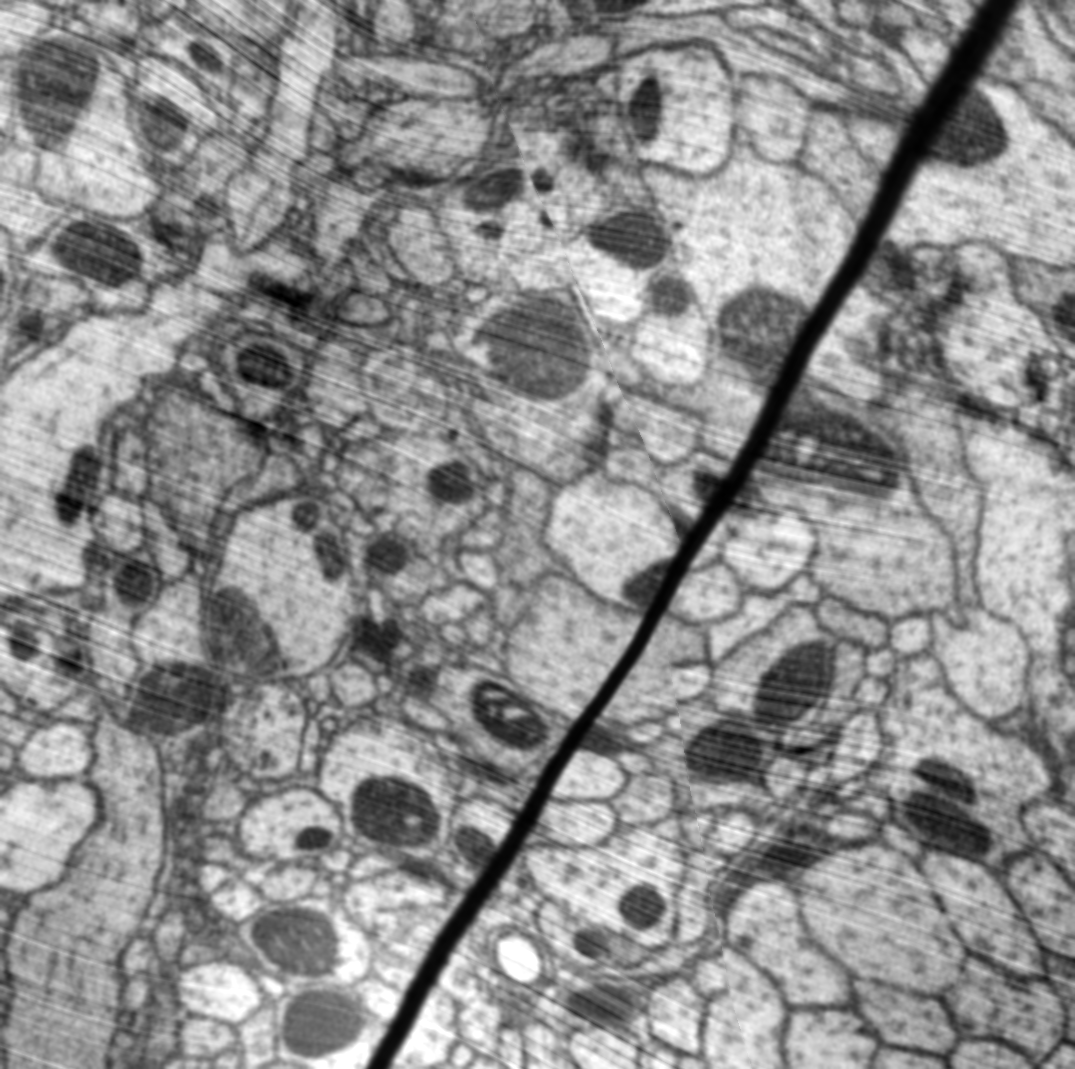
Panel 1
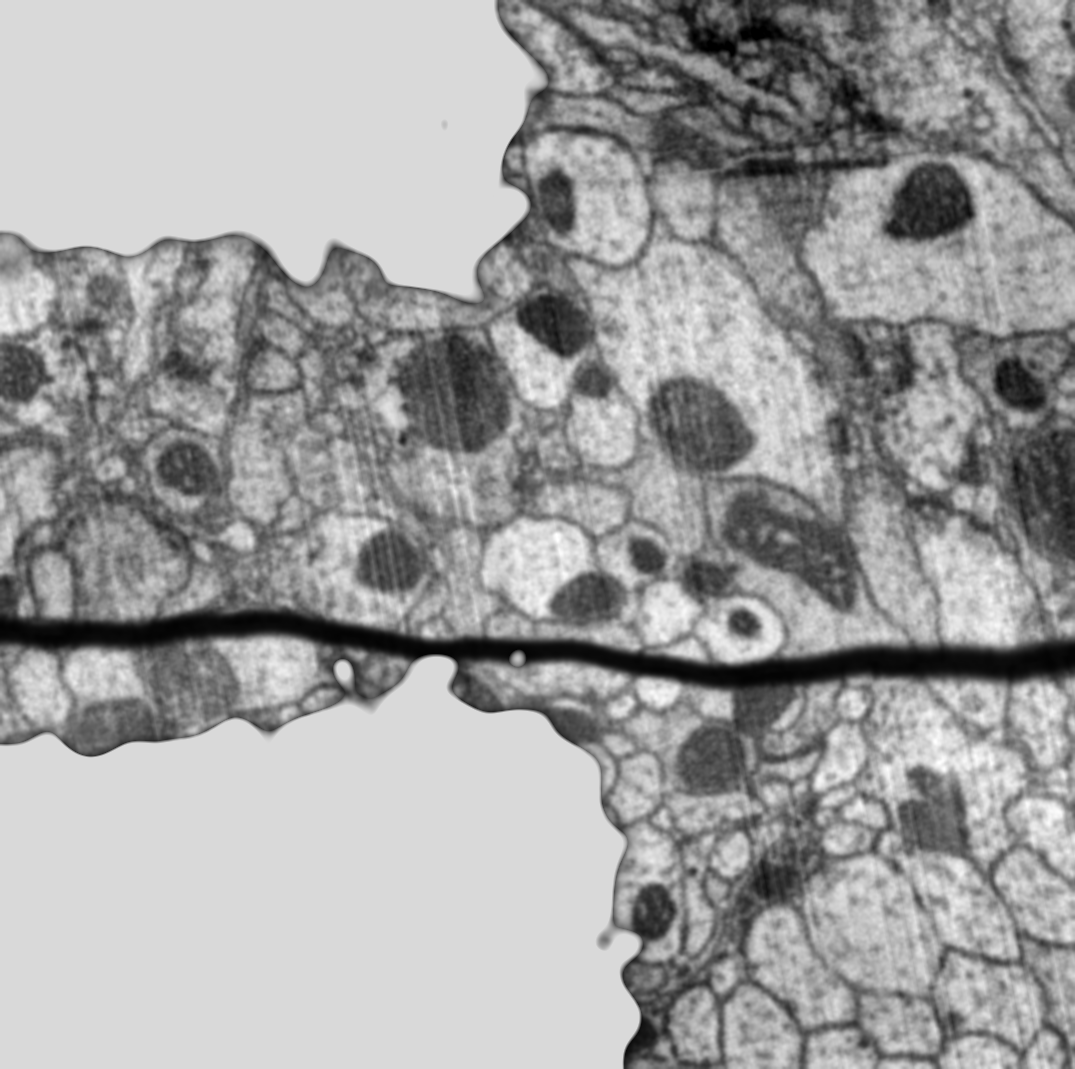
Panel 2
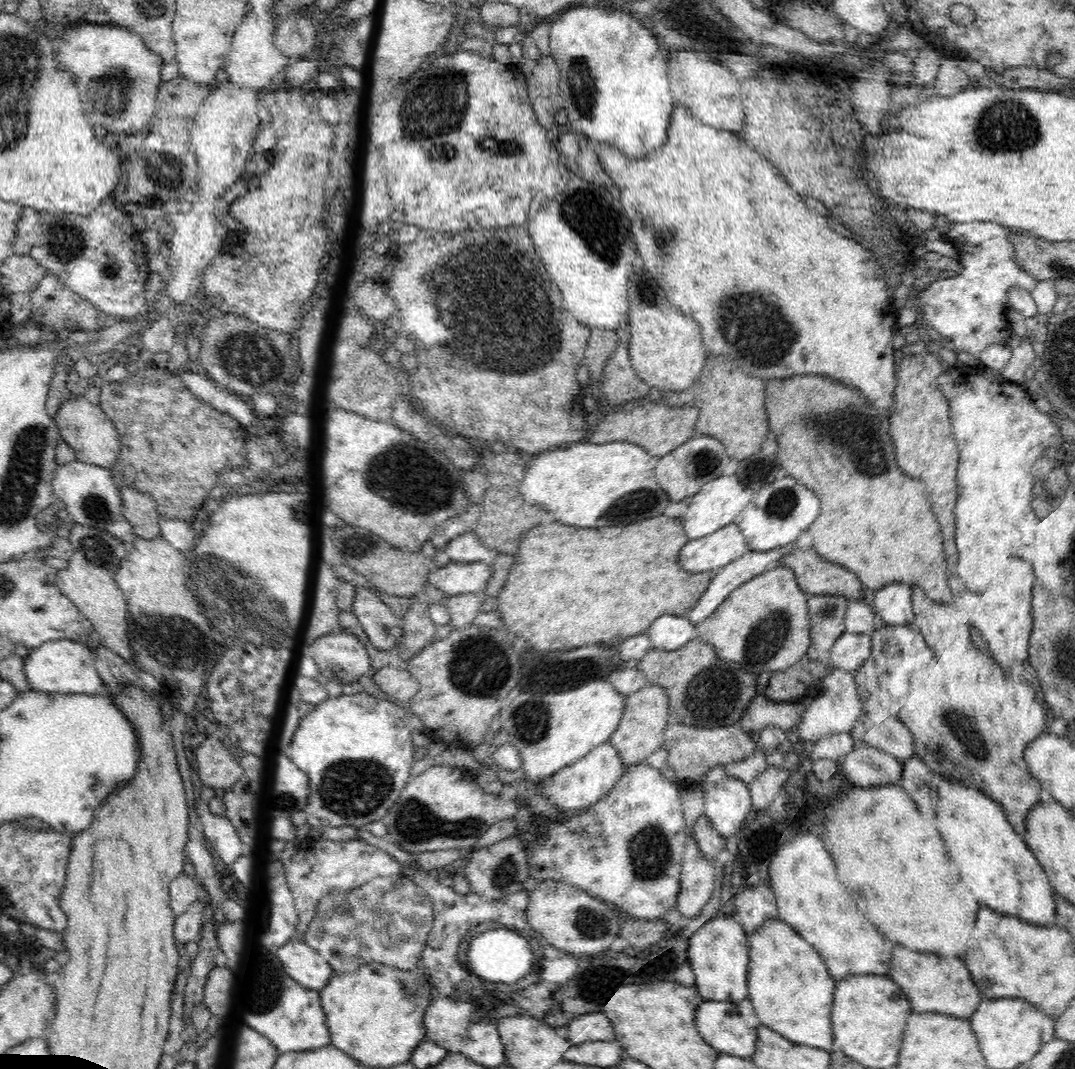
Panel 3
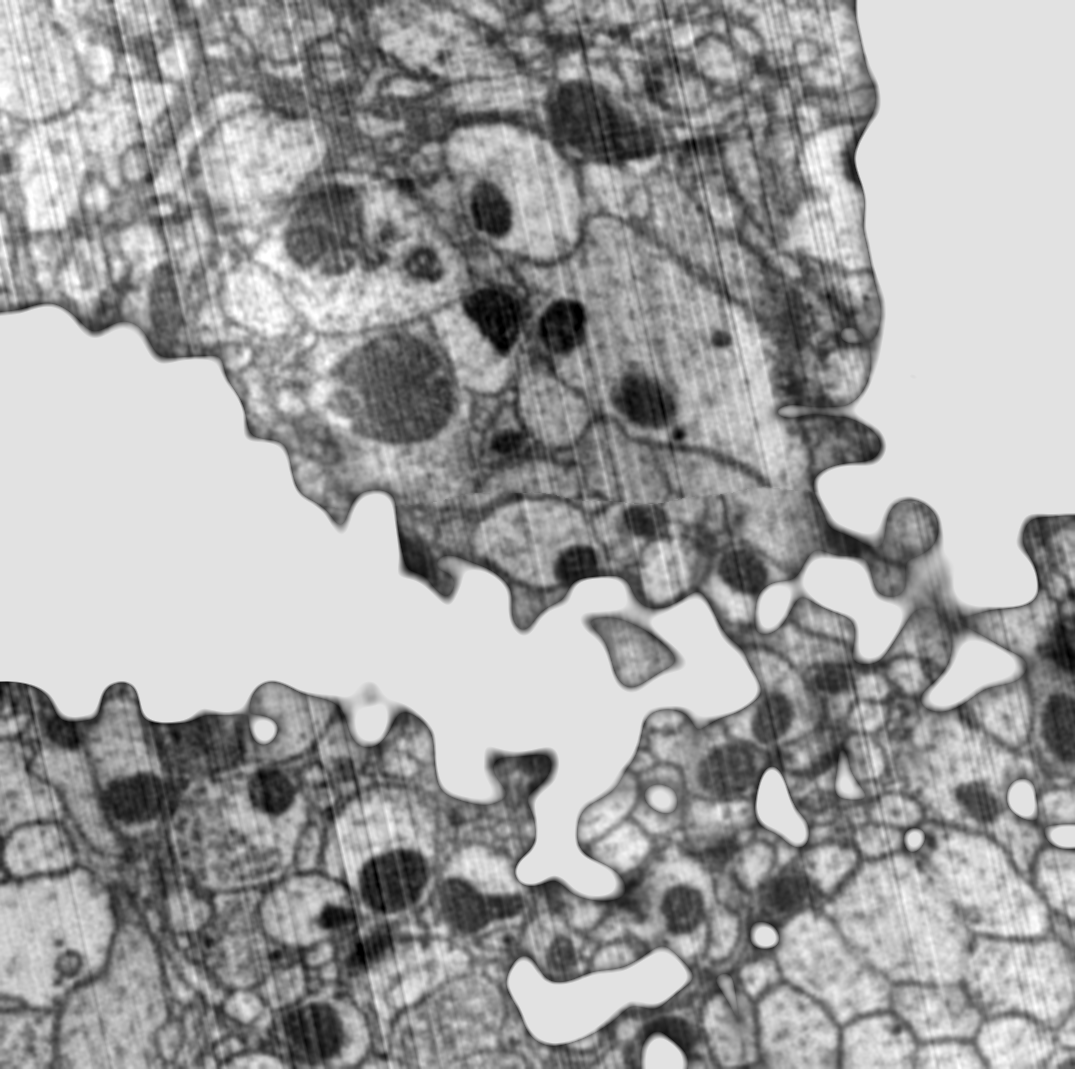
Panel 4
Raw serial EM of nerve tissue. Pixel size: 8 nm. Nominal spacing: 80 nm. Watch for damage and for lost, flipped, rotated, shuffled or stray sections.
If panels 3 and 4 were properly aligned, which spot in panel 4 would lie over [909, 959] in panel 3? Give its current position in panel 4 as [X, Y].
[910, 993]

